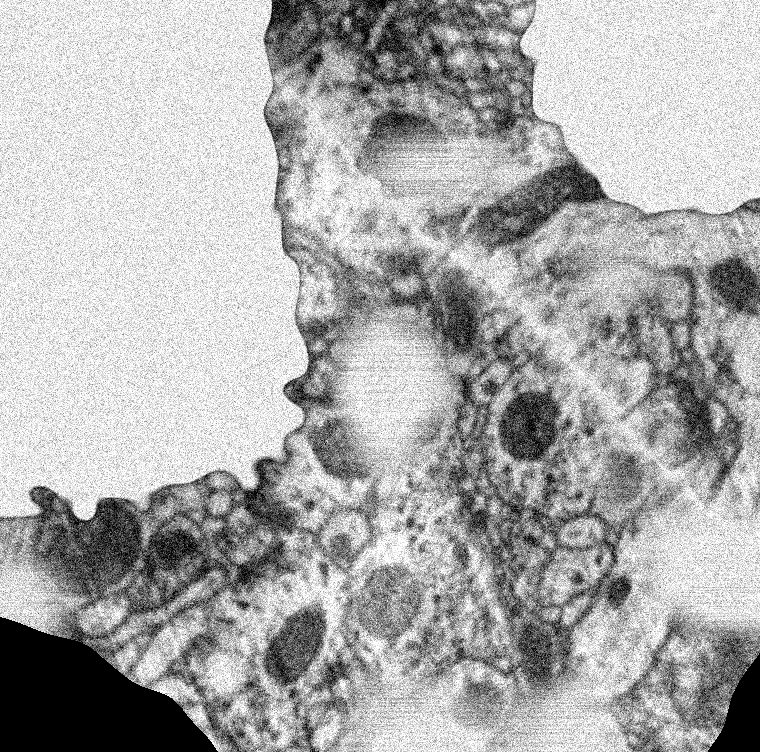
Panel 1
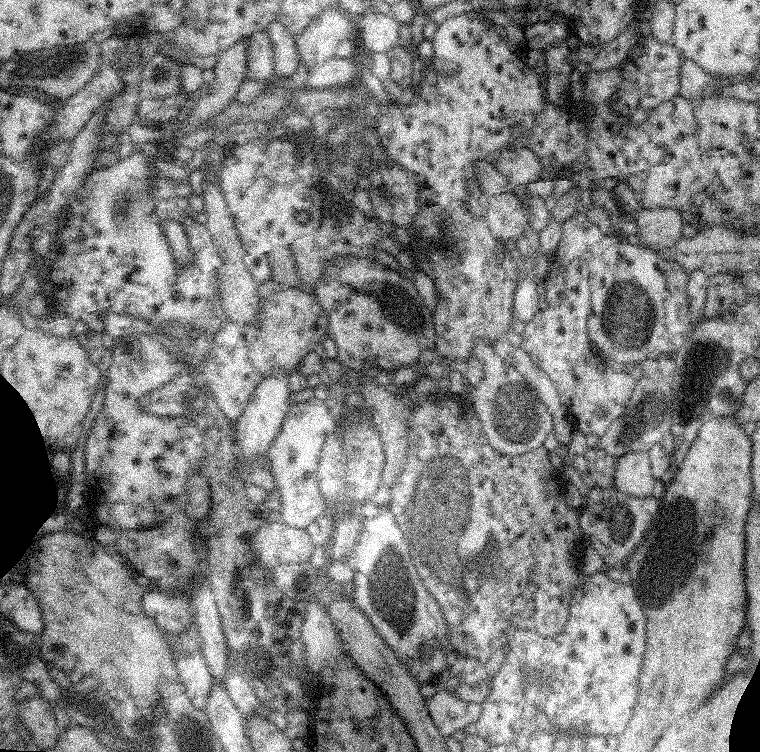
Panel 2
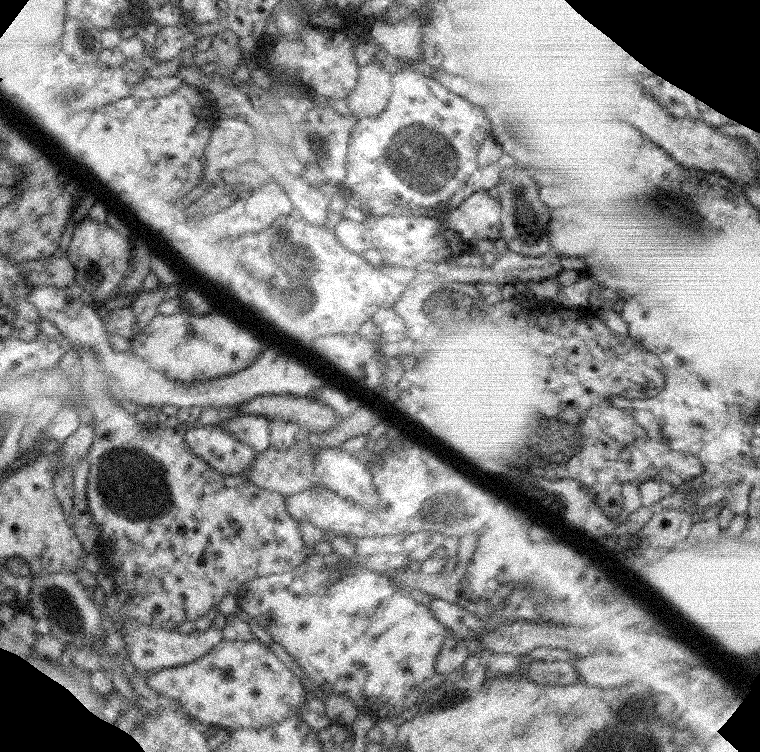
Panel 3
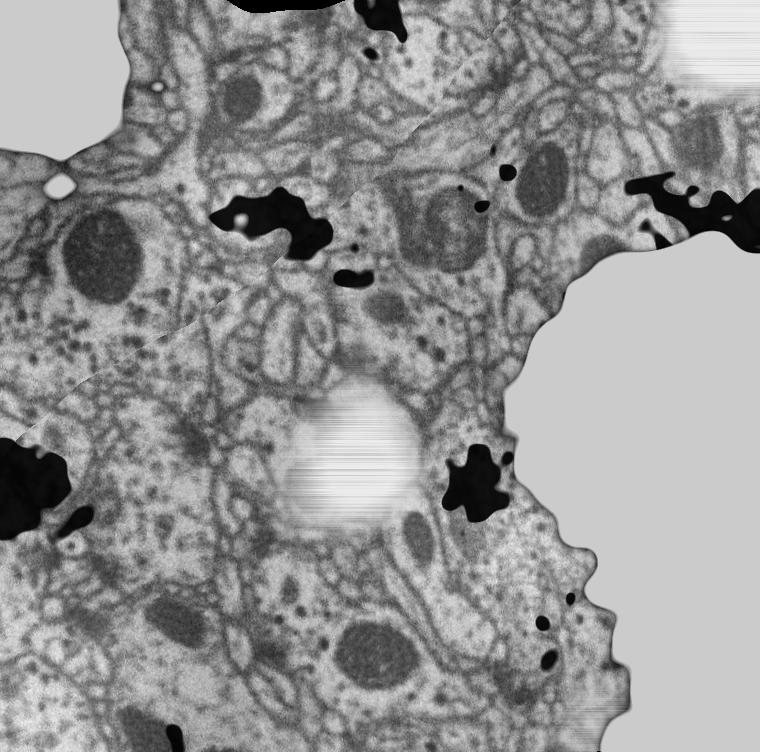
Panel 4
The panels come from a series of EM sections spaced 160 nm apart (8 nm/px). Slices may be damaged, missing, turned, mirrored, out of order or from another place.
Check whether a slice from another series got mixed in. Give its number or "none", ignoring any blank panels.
none

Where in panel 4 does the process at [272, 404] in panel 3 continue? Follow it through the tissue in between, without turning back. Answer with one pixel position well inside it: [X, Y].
[311, 365]

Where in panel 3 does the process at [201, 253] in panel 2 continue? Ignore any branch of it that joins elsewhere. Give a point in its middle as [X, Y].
[254, 429]

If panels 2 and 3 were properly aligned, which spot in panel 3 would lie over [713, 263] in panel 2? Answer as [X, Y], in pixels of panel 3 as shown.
[421, 54]

